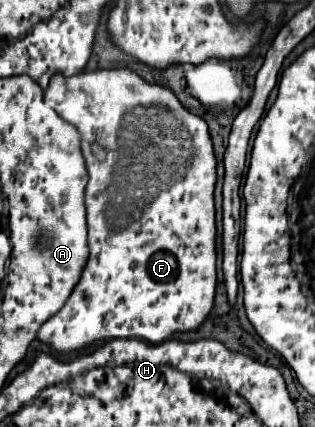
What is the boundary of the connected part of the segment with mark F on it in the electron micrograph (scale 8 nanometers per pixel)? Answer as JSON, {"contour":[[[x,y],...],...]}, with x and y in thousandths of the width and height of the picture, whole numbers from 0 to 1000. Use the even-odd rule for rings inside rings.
{"contour":[[[324,162],[324,166],[273,166],[248,171],[235,180],[171,180],[159,190],[159,208],[140,213],[140,237],[165,255],[184,260],[184,269],[229,288],[254,316],[260,316],[260,358],[273,372],[273,391],[286,405],[286,424],[273,438],[273,515],[279,532],[283,602],[273,630],[260,639],[260,653],[235,672],[235,686],[222,691],[222,705],[171,738],[159,742],[133,770],[121,775],[121,794],[165,808],[178,822],[216,827],[267,817],[305,799],[343,799],[343,794],[457,794],[470,803],[514,803],[521,794],[540,794],[546,780],[571,775],[610,775],[641,761],[654,738],[673,728],[679,714],[679,681],[686,681],[686,518],[679,518],[679,429],[686,429],[686,368],[660,311],[654,283],[622,274],[616,265],[578,255],[571,237],[521,208],[514,199],[476,199],[451,180],[438,180],[413,162]],[[362,386],[438,386],[438,424],[444,433],[349,433],[356,429],[356,400]]]}

